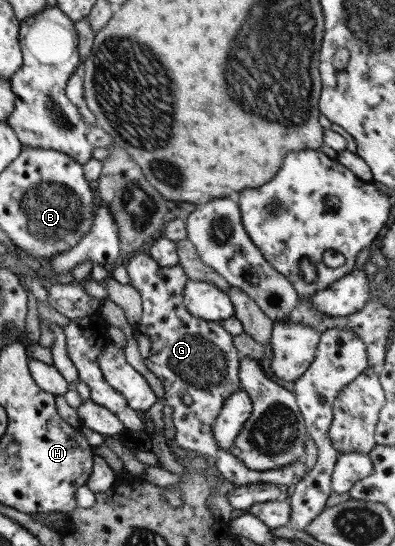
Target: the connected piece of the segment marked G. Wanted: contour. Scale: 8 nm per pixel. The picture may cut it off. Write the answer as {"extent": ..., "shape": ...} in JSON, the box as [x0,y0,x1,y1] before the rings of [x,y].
{"extent":[123,253,309,488],"shape":[[[146,253],[132,254],[123,261],[129,285],[139,292],[142,301],[140,322],[131,328],[136,341],[138,352],[144,366],[162,383],[164,389],[164,403],[172,408],[171,420],[175,428],[174,443],[184,451],[196,451],[212,463],[216,464],[220,473],[219,478],[228,482],[232,488],[238,488],[248,483],[274,483],[275,485],[298,484],[309,471],[303,459],[296,459],[293,463],[277,469],[255,471],[246,468],[242,462],[222,451],[212,440],[211,426],[223,406],[223,403],[234,392],[240,391],[238,365],[241,355],[233,347],[233,336],[228,334],[218,322],[208,322],[192,316],[185,308],[182,298],[184,285],[189,278],[184,269],[176,264],[171,267],[160,267]]]}

